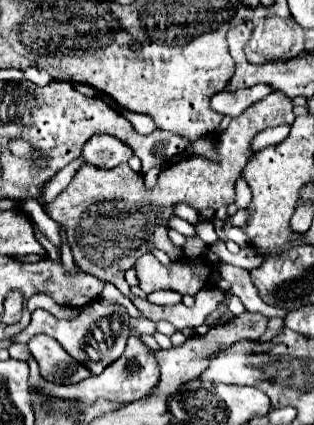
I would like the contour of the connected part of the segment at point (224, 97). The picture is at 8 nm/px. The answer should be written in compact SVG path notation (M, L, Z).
M257 84L253 88L245 88L241 92L219 92L213 96L213 108L225 116L239 116L245 108L259 102L267 94L275 92L277 88L269 88L267 84Z

